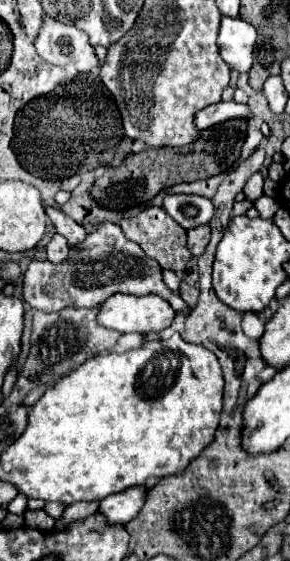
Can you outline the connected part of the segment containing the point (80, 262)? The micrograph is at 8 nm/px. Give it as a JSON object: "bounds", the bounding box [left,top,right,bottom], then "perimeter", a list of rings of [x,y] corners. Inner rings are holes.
{"bounds":[23,222,187,312],"perimeter":[[[99,222],[87,238],[71,246],[65,262],[51,264],[49,260],[33,260],[25,272],[23,280],[23,300],[43,312],[59,312],[63,308],[97,308],[111,294],[157,294],[165,298],[175,312],[185,310],[187,304],[181,296],[173,294],[163,282],[163,268],[141,252],[139,244],[133,244],[117,224]]]}

